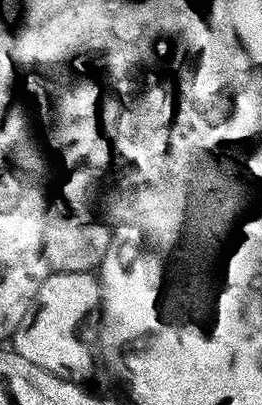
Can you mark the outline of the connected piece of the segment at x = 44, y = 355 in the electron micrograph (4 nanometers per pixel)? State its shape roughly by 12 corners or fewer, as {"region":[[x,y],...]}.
{"region":[[55,271],[34,319],[36,359],[83,386],[102,376],[82,337],[104,304],[94,272]]}

